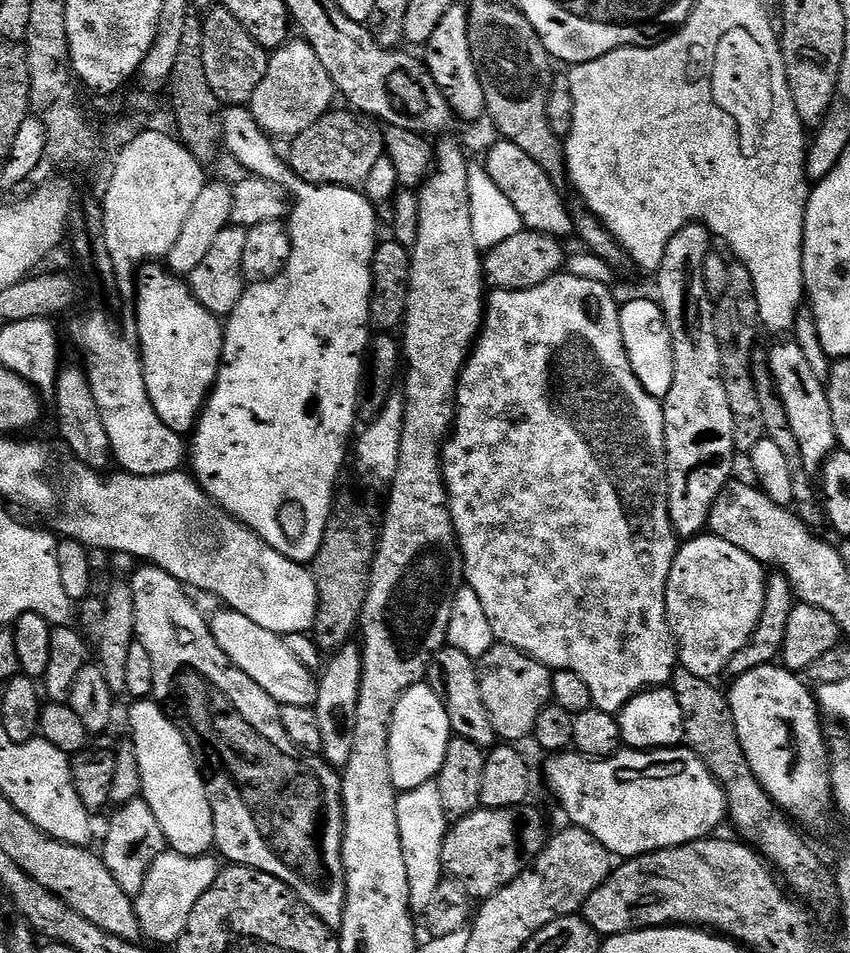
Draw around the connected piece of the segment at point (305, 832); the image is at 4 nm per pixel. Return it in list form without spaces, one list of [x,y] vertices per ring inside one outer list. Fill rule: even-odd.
[[[145,563],[137,567],[130,576],[132,593],[134,594],[134,622],[136,623],[136,640],[146,646],[146,651],[150,654],[154,665],[154,690],[151,699],[155,700],[164,713],[175,722],[186,742],[190,742],[190,750],[198,762],[204,779],[208,785],[208,797],[210,798],[210,810],[214,810],[214,845],[215,851],[221,857],[225,856],[229,865],[241,864],[254,870],[262,870],[266,874],[274,874],[278,882],[286,882],[290,890],[294,890],[296,897],[310,909],[326,926],[333,930],[338,930],[342,926],[342,914],[346,910],[346,878],[344,877],[344,867],[342,866],[342,838],[344,837],[344,807],[342,806],[342,794],[340,793],[341,773],[337,769],[329,766],[323,759],[312,754],[301,754],[290,742],[286,730],[282,730],[280,721],[281,705],[276,703],[250,674],[238,670],[230,662],[228,655],[218,646],[218,642],[212,633],[212,626],[209,617],[200,613],[200,608],[191,600],[189,589],[180,583],[178,578],[166,574],[166,570],[156,568],[154,565]]]

